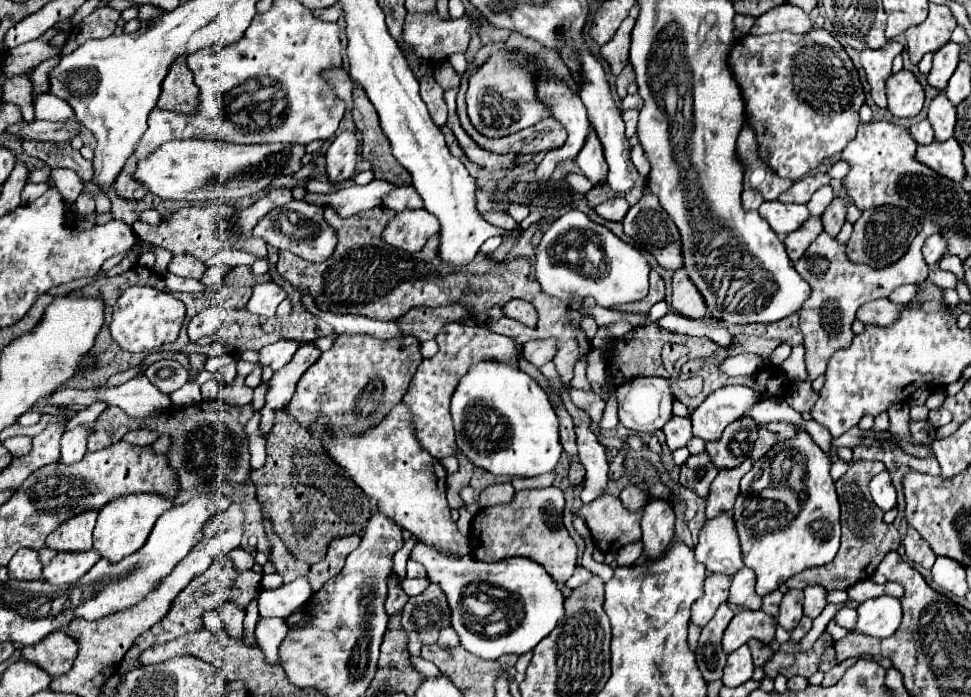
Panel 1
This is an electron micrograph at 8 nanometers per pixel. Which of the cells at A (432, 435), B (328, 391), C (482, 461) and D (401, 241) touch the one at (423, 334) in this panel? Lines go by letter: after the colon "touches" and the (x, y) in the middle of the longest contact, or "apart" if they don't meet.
A: touches (444, 325)
B: touches (414, 336)
C: apart
D: apart

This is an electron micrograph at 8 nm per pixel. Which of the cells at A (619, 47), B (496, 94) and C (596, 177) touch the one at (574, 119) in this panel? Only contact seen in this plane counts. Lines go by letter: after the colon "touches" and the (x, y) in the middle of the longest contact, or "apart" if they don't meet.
A: apart
B: touches (537, 96)
C: touches (583, 143)

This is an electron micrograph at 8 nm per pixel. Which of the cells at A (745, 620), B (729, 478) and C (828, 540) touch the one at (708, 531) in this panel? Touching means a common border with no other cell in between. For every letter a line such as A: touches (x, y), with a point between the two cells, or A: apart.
A: apart
B: touches (717, 514)
C: touches (737, 537)

